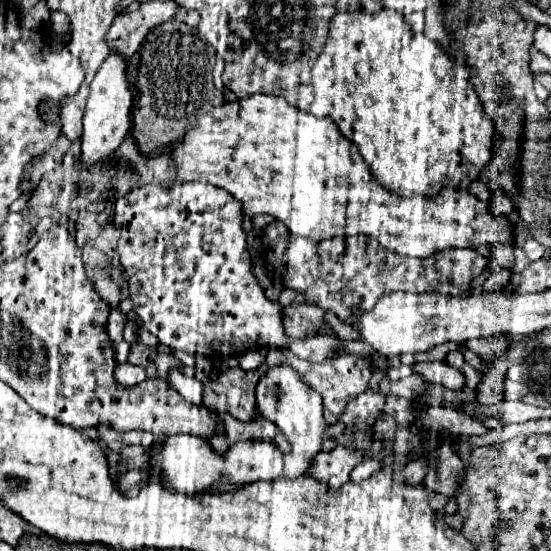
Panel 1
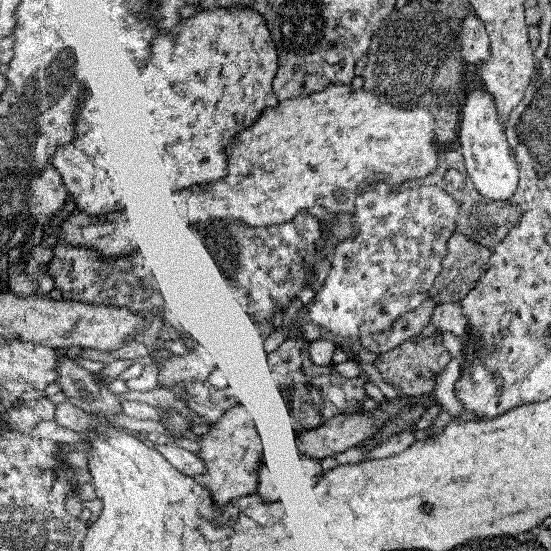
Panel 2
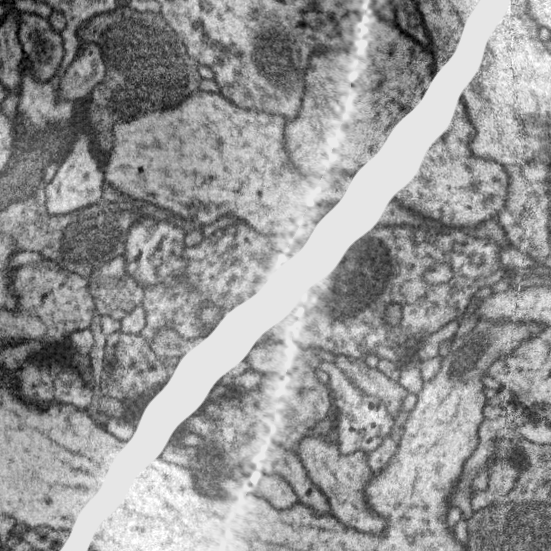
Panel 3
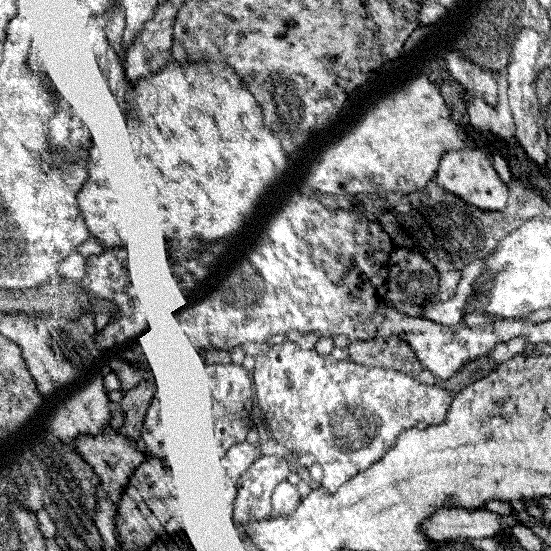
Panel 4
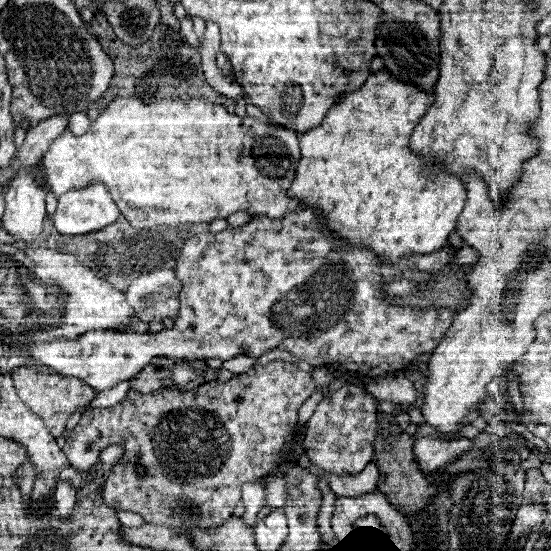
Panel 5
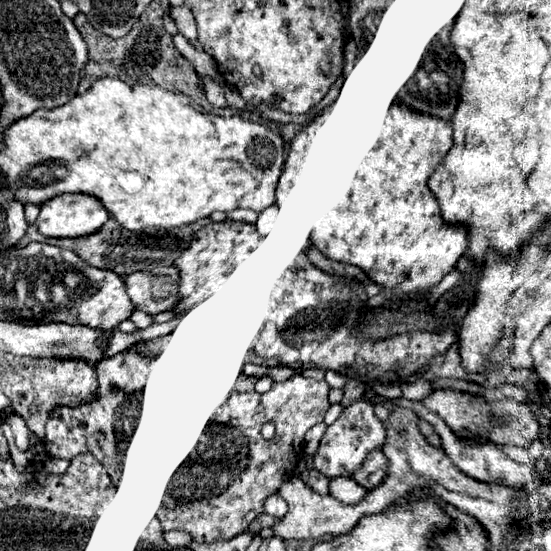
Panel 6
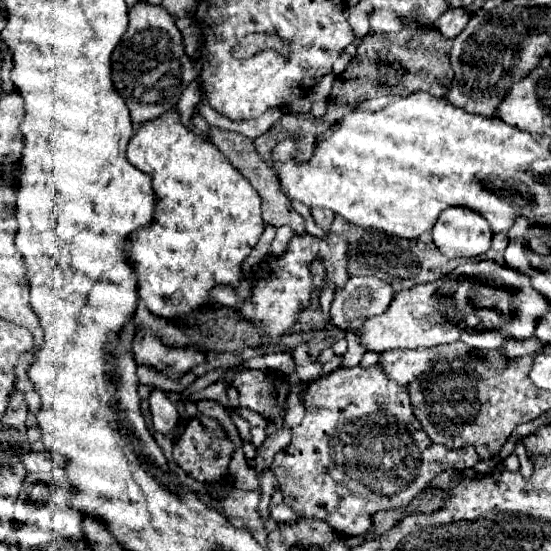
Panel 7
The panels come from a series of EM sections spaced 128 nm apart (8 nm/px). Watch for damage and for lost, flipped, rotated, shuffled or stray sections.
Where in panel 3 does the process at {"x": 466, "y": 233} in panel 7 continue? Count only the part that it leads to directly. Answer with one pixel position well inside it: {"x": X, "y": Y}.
{"x": 79, "y": 182}

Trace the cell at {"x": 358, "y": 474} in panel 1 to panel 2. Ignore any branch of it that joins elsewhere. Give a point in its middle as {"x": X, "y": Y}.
{"x": 234, "y": 448}

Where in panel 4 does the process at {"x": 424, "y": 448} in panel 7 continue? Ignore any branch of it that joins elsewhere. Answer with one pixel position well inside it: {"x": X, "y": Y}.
{"x": 347, "y": 417}

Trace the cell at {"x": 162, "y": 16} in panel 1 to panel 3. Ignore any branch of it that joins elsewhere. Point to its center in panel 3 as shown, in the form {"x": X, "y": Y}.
{"x": 87, "y": 72}

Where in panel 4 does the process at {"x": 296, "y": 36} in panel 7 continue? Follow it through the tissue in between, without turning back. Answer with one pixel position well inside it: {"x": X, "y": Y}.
{"x": 295, "y": 50}

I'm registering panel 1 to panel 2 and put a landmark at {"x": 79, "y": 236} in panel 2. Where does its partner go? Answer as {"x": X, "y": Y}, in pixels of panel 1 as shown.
{"x": 455, "y": 230}

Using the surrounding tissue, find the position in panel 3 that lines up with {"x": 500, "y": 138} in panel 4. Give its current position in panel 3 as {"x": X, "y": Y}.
{"x": 41, "y": 160}

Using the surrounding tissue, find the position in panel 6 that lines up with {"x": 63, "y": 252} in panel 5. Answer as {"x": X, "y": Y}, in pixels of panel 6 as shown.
{"x": 44, "y": 241}

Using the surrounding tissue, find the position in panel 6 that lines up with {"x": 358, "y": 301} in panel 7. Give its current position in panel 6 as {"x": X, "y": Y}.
{"x": 172, "y": 289}

